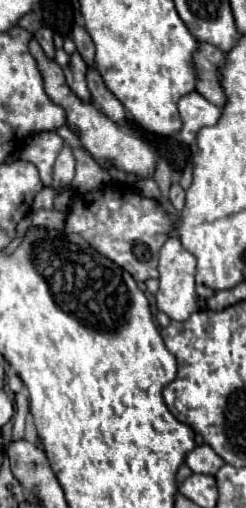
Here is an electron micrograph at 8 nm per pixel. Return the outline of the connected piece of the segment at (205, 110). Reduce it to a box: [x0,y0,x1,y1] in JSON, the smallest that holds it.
[177,91,221,147]

